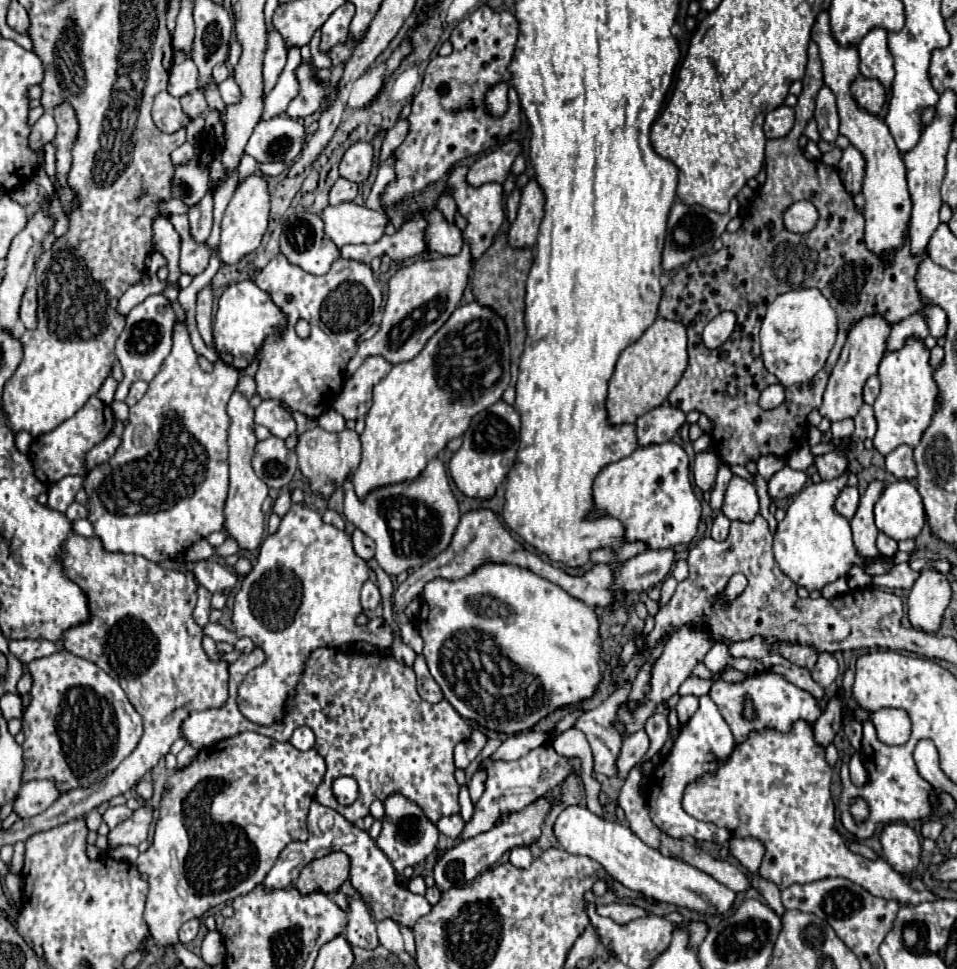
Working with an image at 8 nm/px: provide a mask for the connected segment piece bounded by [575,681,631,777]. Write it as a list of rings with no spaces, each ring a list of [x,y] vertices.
[[[617,681],[613,693],[599,707],[583,713],[575,723],[575,727],[587,735],[595,757],[595,773],[603,773],[607,777],[615,775],[615,757],[621,747],[621,735],[615,731],[613,721],[629,693],[631,681]]]

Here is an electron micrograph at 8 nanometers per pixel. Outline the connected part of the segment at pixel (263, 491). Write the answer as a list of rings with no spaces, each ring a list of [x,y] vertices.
[[[233,393],[231,401],[227,405],[227,415],[231,419],[229,427],[229,471],[231,471],[231,483],[229,483],[229,497],[225,503],[225,529],[229,535],[239,543],[241,549],[253,551],[259,547],[265,527],[265,517],[261,513],[261,505],[267,497],[269,487],[255,475],[251,459],[253,449],[257,445],[255,437],[255,423],[253,423],[253,409],[249,407],[249,401],[241,393]]]

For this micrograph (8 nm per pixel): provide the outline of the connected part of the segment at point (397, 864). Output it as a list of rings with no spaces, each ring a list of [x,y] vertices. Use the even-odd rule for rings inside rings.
[[[391,795],[385,801],[383,831],[377,837],[377,847],[387,855],[387,859],[393,863],[397,873],[403,873],[405,867],[413,867],[425,857],[429,857],[437,847],[437,839],[439,839],[437,827],[431,821],[427,821],[423,811],[415,803],[409,803],[401,795]]]

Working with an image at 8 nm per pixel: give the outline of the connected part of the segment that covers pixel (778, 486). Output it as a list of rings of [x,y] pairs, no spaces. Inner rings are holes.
[[[785,465],[781,471],[777,471],[767,481],[769,497],[773,501],[779,501],[779,499],[787,499],[791,495],[797,495],[805,487],[805,481],[807,481],[805,471],[795,471],[795,469],[791,469],[791,467]]]

